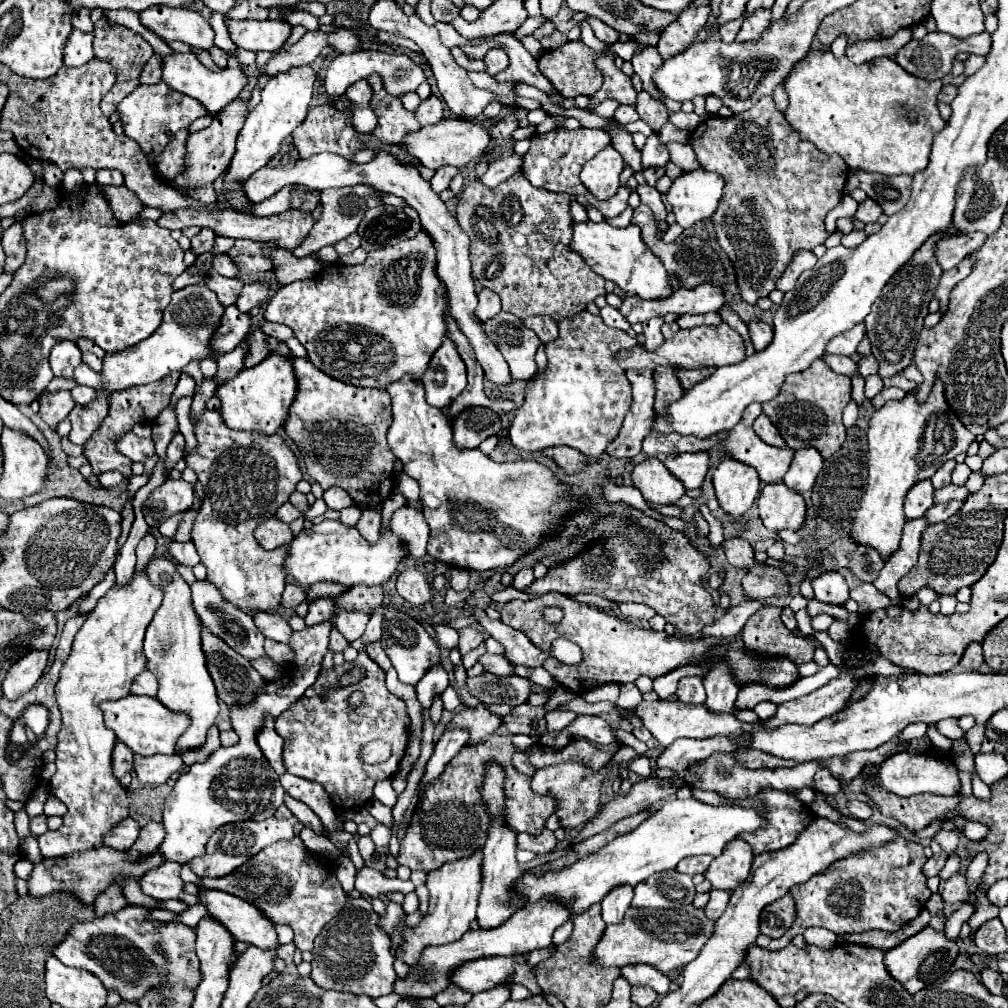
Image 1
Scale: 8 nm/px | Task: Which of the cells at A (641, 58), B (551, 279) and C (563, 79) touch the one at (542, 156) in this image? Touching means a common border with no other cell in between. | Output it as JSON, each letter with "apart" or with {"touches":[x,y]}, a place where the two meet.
{"A":"apart","B":{"touches":[540,187]},"C":"apart"}

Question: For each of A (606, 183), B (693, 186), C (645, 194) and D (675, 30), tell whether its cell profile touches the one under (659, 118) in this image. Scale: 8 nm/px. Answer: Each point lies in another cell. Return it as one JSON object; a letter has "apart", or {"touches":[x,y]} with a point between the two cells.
{"A":"apart","B":"apart","C":"apart","D":"apart"}

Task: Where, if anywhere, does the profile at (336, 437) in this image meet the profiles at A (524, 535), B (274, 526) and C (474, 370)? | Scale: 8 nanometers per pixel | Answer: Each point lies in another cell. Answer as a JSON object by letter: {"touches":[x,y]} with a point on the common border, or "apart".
{"A":{"touches":[390,424]},"B":"apart","C":"apart"}

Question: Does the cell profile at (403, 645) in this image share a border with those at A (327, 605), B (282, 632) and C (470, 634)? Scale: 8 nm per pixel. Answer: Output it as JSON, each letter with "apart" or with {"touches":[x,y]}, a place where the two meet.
{"A":"apart","B":"apart","C":"apart"}

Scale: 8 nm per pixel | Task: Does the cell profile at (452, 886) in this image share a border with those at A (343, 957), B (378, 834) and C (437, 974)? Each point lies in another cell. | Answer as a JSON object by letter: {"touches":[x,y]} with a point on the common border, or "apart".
{"A":{"touches":[392,953]},"B":"apart","C":{"touches":[439,944]}}

